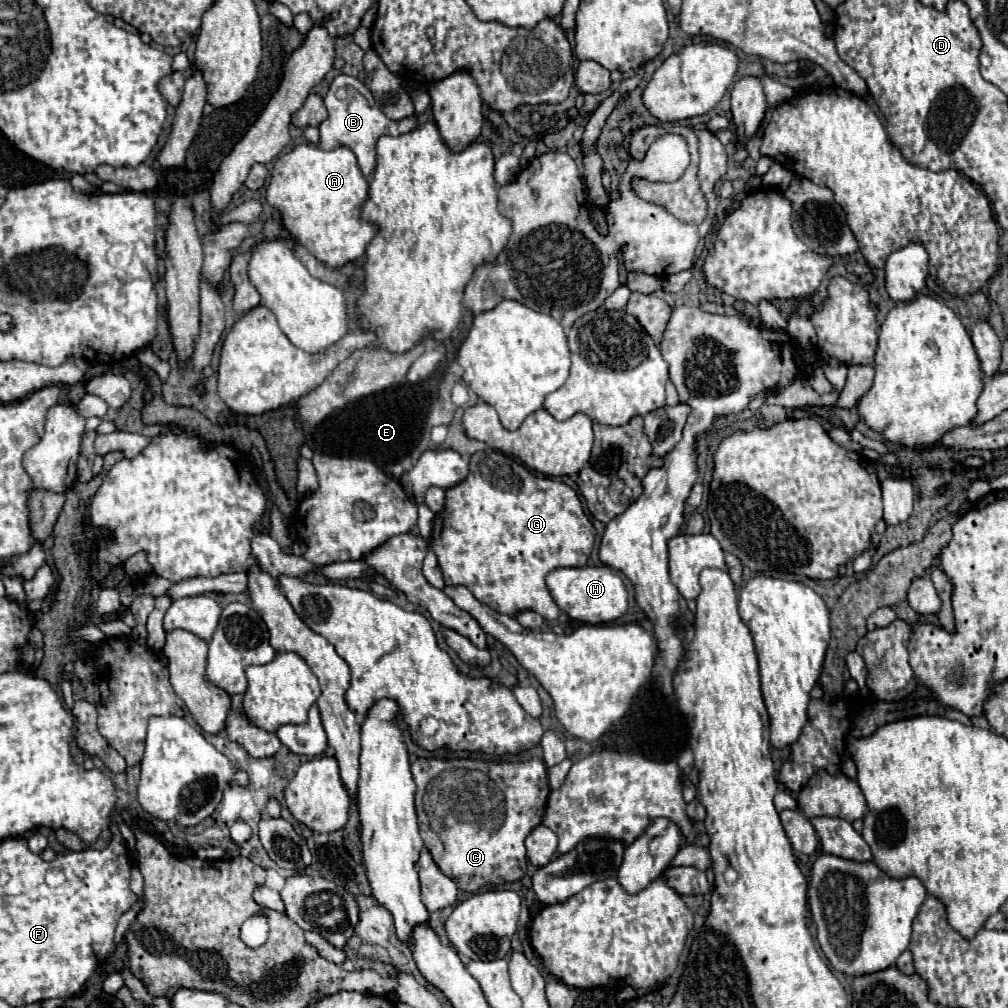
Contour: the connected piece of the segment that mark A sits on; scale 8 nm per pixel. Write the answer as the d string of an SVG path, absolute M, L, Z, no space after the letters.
M299 145L293 151L281 155L271 171L271 183L267 187L267 203L275 207L283 219L287 231L321 263L327 267L343 267L365 255L365 247L377 233L375 225L361 221L361 207L367 199L367 179L361 175L357 157L347 147L323 151L317 145Z

